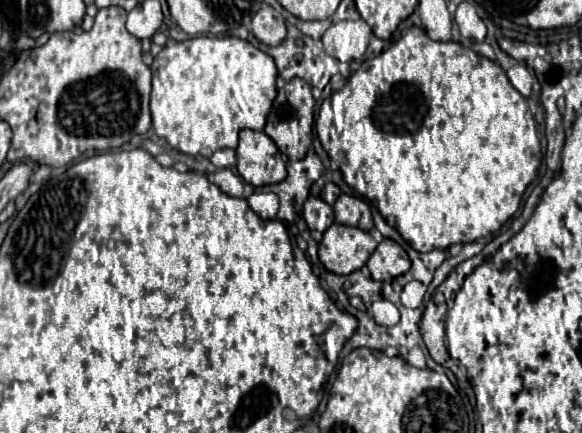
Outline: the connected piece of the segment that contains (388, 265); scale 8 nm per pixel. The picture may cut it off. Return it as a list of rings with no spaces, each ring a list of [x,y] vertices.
[[[383,239],[369,257],[367,267],[375,281],[393,281],[409,271],[411,261],[401,245],[397,245],[393,239]]]

